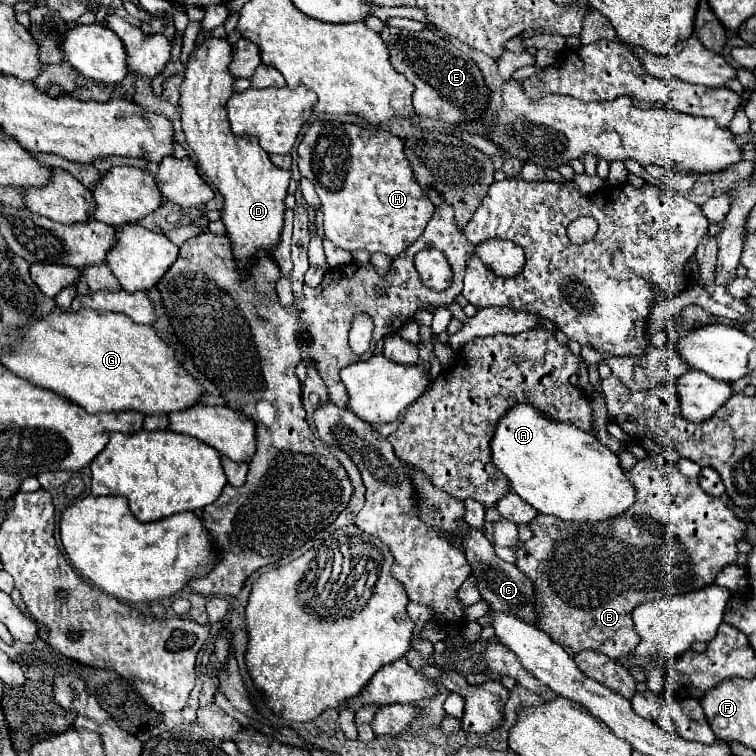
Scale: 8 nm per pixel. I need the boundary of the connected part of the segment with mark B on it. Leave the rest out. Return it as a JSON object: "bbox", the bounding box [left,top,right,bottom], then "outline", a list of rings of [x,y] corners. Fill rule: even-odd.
{"bbox":[517,460,747,658],"outline":[[[639,460],[635,468],[625,474],[637,490],[637,502],[623,516],[597,526],[569,526],[565,522],[557,522],[553,516],[537,514],[529,524],[533,538],[517,548],[517,568],[533,582],[535,588],[539,612],[535,622],[537,628],[547,632],[561,646],[569,646],[577,652],[597,650],[611,658],[619,658],[637,648],[639,636],[633,628],[631,612],[639,604],[661,596],[701,590],[713,584],[723,566],[737,562],[737,544],[745,540],[747,532],[745,520],[735,516],[721,498],[707,494],[699,486],[697,478],[683,476],[677,464],[653,464],[649,460]],[[589,556],[595,556],[597,562],[589,562]]]}

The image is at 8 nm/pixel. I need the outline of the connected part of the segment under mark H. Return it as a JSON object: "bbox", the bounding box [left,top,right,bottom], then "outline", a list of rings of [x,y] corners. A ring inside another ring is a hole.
{"bbox":[297,122,435,256],"outline":[[[313,122],[303,136],[297,154],[299,154],[299,172],[305,176],[317,190],[317,196],[323,206],[323,228],[325,236],[343,250],[367,250],[383,252],[387,256],[399,256],[407,250],[425,230],[427,222],[431,220],[435,206],[431,200],[421,192],[413,176],[413,168],[403,152],[403,140],[393,136],[381,128],[365,128],[355,124],[341,124],[341,122]]]}

